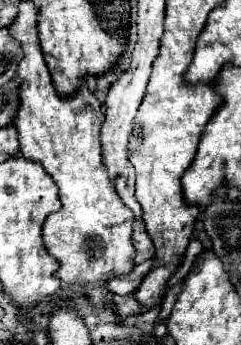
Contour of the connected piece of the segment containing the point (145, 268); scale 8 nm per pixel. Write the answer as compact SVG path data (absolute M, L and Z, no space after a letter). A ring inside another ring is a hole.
M145 261L141 265L137 265L129 275L123 275L121 279L113 279L113 283L109 283L109 291L117 293L117 295L131 295L139 283L143 281L143 277L153 269L155 261Z

